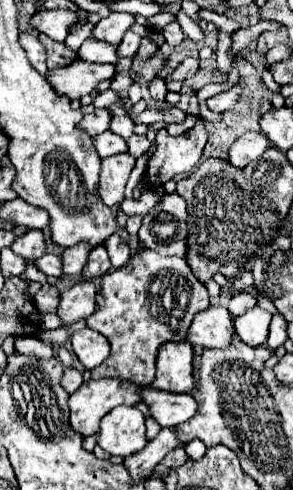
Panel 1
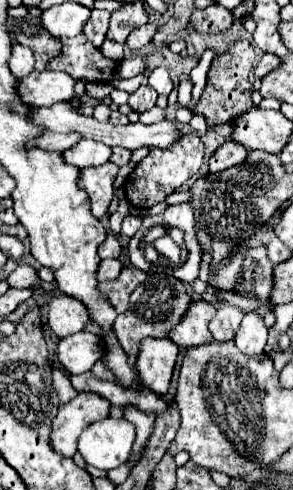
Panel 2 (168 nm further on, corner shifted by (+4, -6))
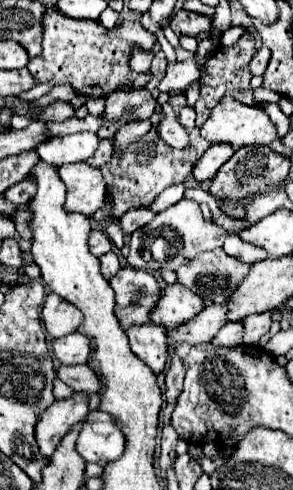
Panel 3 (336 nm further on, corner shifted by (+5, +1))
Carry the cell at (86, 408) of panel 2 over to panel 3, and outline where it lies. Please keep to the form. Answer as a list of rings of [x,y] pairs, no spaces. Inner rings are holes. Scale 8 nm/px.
[[[74,393],[68,399],[54,401],[36,425],[36,441],[40,453],[50,457],[70,427],[84,421],[88,411],[88,395],[84,393]]]

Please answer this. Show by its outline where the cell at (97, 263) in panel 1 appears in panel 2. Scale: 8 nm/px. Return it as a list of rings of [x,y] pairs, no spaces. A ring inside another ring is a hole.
[[[101,260],[99,270],[97,270],[97,280],[99,282],[107,282],[107,280],[115,280],[121,272],[121,262],[119,260]]]

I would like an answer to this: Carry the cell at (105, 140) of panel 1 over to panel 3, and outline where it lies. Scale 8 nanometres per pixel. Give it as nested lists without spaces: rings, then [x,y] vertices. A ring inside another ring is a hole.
[[[74,133],[46,141],[44,145],[40,145],[40,149],[36,149],[36,153],[42,161],[60,167],[68,163],[86,161],[96,153],[98,143],[100,139],[96,137],[96,133]]]

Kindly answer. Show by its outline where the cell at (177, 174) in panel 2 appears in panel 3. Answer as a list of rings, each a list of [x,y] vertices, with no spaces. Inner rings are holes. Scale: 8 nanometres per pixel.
[[[152,127],[152,131],[148,135],[130,143],[124,157],[118,157],[114,153],[112,161],[102,167],[106,183],[112,187],[110,197],[116,203],[116,207],[112,209],[112,215],[120,217],[122,213],[126,213],[132,207],[148,207],[166,187],[182,183],[192,173],[196,159],[198,159],[198,155],[196,155],[194,147],[172,149],[170,145],[164,145],[164,141],[160,141],[160,137],[156,135],[156,129]]]

